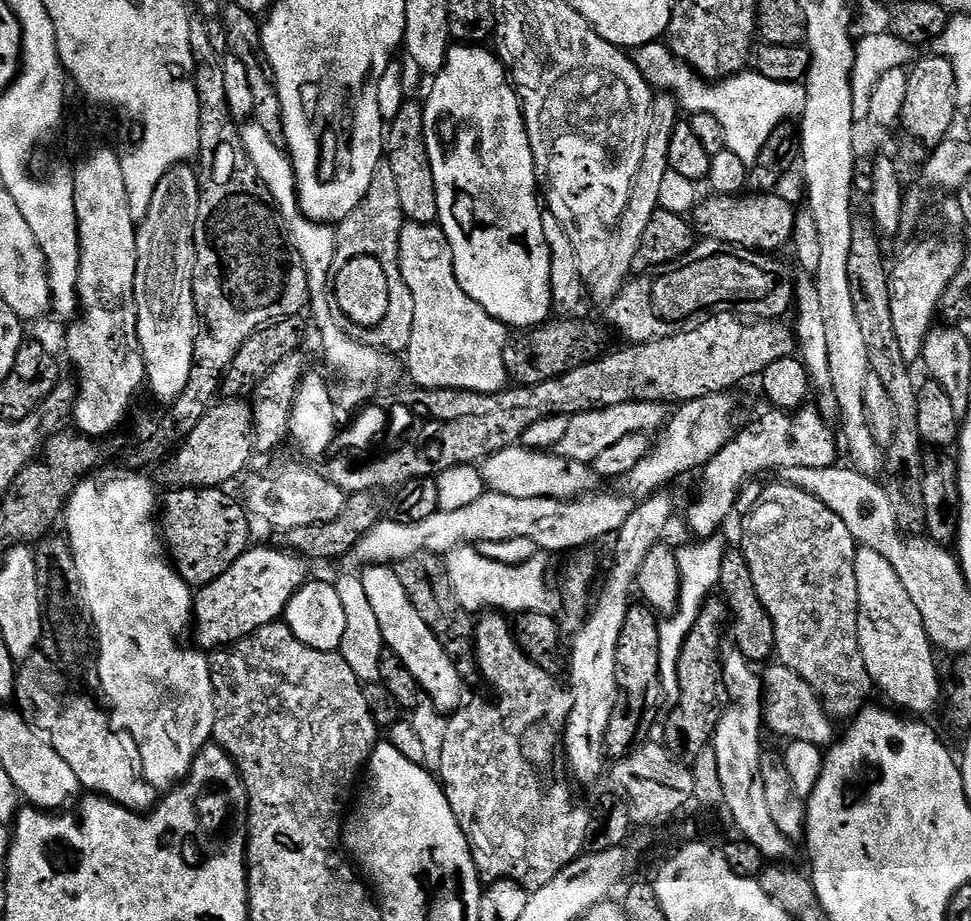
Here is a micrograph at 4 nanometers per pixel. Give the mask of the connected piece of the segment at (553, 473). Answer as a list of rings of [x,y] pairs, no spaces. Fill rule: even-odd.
[[[513,446],[493,456],[487,456],[478,471],[484,479],[483,487],[489,492],[510,495],[513,498],[550,498],[575,500],[595,493],[602,484],[601,476],[589,465],[577,460],[567,460],[548,450],[533,450],[525,446]]]

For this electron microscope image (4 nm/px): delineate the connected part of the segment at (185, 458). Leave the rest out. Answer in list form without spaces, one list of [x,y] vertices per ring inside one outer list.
[[[243,399],[220,400],[211,405],[207,414],[198,422],[194,430],[183,441],[184,448],[177,454],[166,478],[173,485],[185,487],[219,488],[242,473],[251,456],[254,456],[254,441],[252,438],[252,409]]]

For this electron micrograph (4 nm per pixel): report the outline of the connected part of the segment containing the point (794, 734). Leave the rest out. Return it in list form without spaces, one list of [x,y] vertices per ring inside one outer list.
[[[772,662],[762,672],[763,681],[763,723],[770,733],[788,736],[792,740],[801,740],[807,744],[828,746],[837,739],[838,728],[833,717],[829,716],[820,701],[820,696],[794,670],[779,662]]]

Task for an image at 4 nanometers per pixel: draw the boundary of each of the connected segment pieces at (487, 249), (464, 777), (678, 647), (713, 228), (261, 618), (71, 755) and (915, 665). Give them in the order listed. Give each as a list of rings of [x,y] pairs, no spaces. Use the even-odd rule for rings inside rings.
[[[461,43],[449,47],[445,65],[431,81],[433,84],[432,89],[428,92],[428,101],[424,100],[422,104],[426,150],[429,152],[430,166],[433,167],[434,186],[437,188],[438,227],[446,234],[448,245],[452,251],[452,268],[456,271],[456,277],[462,290],[466,290],[469,298],[478,302],[478,306],[485,308],[495,320],[501,320],[509,329],[539,328],[553,315],[551,282],[554,261],[551,260],[548,250],[550,240],[543,233],[544,212],[536,183],[536,163],[534,162],[534,154],[530,150],[528,131],[524,125],[524,111],[521,110],[520,98],[517,96],[515,88],[512,87],[509,69],[505,67],[495,51],[487,52],[486,49],[487,47],[484,46]]]
[[[488,614],[479,617],[474,655],[479,675],[484,675],[485,682],[496,688],[496,700],[469,699],[451,713],[438,779],[450,802],[450,810],[454,810],[454,818],[458,818],[458,826],[468,839],[481,881],[490,885],[495,880],[513,880],[533,893],[546,886],[567,864],[575,862],[588,842],[590,812],[572,804],[574,780],[564,754],[564,724],[570,718],[572,694],[563,683],[559,684],[557,677],[530,662],[518,646],[513,625],[507,619],[491,620],[488,616],[492,617]],[[524,730],[528,732],[526,760],[520,756],[520,736]]]
[[[713,536],[693,543],[675,551],[680,578],[679,602],[677,611],[659,623],[660,689],[665,703],[670,706],[675,706],[678,698],[681,697],[678,683],[678,659],[682,654],[682,646],[685,644],[690,630],[693,629],[701,609],[719,587],[722,562],[728,549],[727,543],[724,544],[720,536]]]
[[[739,194],[722,196],[709,195],[709,200],[701,199],[694,209],[694,228],[705,240],[717,240],[723,244],[737,244],[740,248],[751,248],[753,252],[776,254],[779,248],[788,248],[792,243],[797,209],[779,194]]]
[[[249,547],[238,562],[222,578],[214,578],[194,596],[195,643],[201,649],[223,650],[246,639],[262,626],[277,623],[284,615],[284,607],[296,591],[309,579],[308,568],[299,555],[283,547]]]
[[[68,694],[64,707],[64,722],[34,722],[34,724],[47,739],[52,741],[54,750],[58,750],[58,754],[62,754],[62,758],[69,764],[70,770],[74,770],[74,774],[78,774],[81,789],[102,796],[106,800],[112,800],[115,804],[120,804],[132,812],[147,813],[156,807],[158,788],[151,780],[145,780],[142,775],[142,754],[138,750],[134,738],[115,727],[109,713],[105,709],[103,712],[94,701],[87,700],[84,696]]]
[[[860,548],[855,556],[855,577],[858,587],[858,638],[863,664],[866,666],[869,681],[882,690],[891,707],[909,715],[922,718],[927,716],[942,698],[942,678],[938,676],[934,645],[926,634],[925,623],[910,596],[902,587],[893,566],[880,554],[869,548]]]

